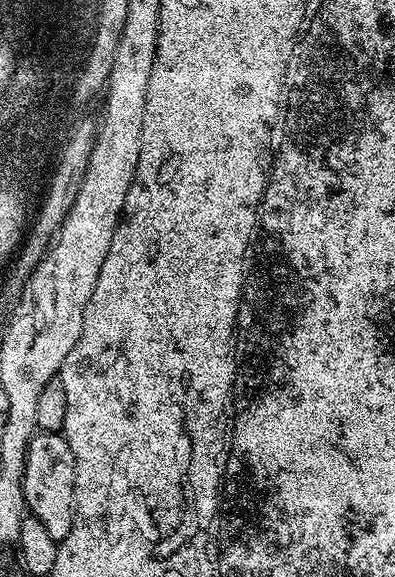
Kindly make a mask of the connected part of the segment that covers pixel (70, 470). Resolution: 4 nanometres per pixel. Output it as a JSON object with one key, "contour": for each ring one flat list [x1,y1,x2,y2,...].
{"contour":[[37,433,31,439,25,461,25,477,23,478,23,496,27,502,27,511,49,529,49,537,62,541,69,537,75,520,75,458,73,449,69,449,69,441,61,433]]}

